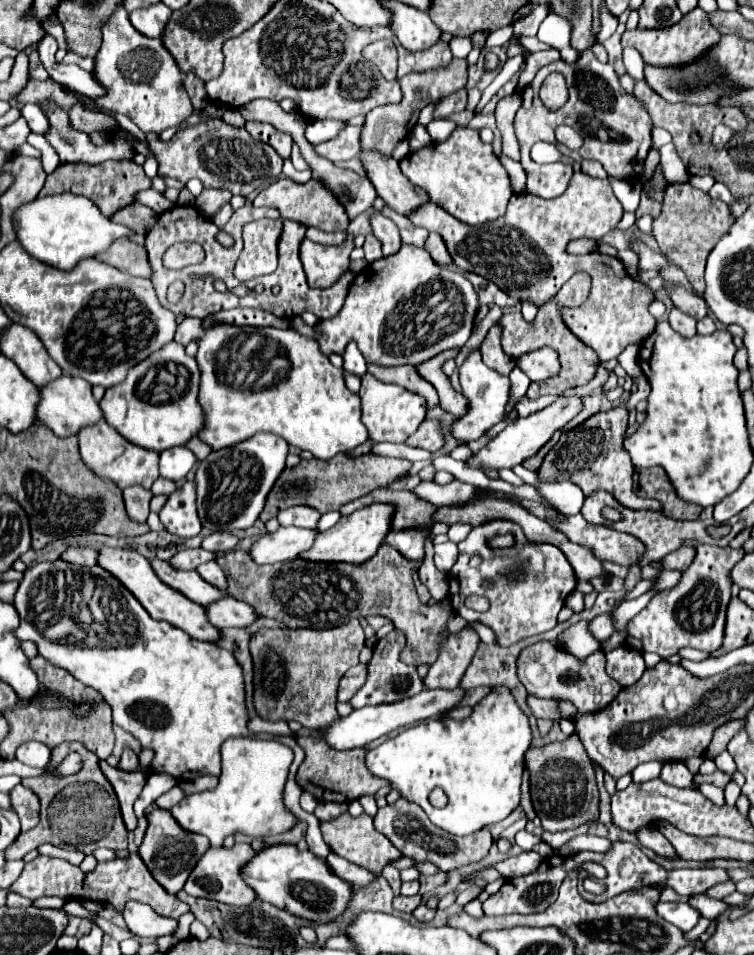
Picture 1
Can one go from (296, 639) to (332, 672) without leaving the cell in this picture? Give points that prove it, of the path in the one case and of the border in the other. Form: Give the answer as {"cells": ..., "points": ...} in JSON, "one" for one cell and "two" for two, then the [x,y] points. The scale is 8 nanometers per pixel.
{"cells":"one","points":[[314,657]]}

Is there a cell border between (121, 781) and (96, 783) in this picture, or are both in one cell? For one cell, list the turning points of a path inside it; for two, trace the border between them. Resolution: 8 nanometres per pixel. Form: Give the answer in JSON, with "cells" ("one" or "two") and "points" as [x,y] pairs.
{"cells":"two","points":[[99,759],[100,770],[115,790],[124,824],[129,831]]}

